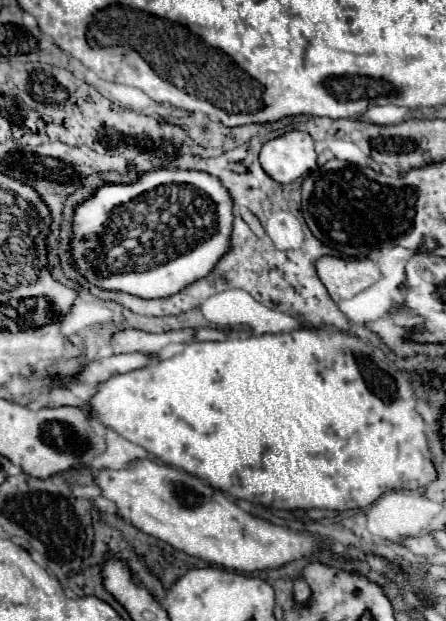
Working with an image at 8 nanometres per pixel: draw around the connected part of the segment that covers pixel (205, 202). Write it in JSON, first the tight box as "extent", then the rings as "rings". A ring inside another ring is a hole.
{"extent":[70,168,234,298],"rings":[[[158,168],[158,170],[148,170],[142,172],[138,176],[136,182],[128,182],[128,184],[102,184],[98,186],[92,196],[78,204],[74,208],[72,214],[72,242],[70,242],[70,256],[72,256],[72,266],[74,270],[88,280],[88,284],[98,286],[102,290],[116,290],[116,292],[126,292],[138,298],[170,298],[178,292],[182,292],[186,286],[206,278],[206,274],[210,274],[210,270],[214,270],[214,266],[222,260],[222,254],[226,254],[226,250],[230,250],[230,234],[232,234],[232,222],[234,222],[234,212],[232,212],[232,196],[228,192],[228,188],[220,182],[220,178],[208,174],[208,172],[200,172],[200,170],[168,170],[168,168]]]}

